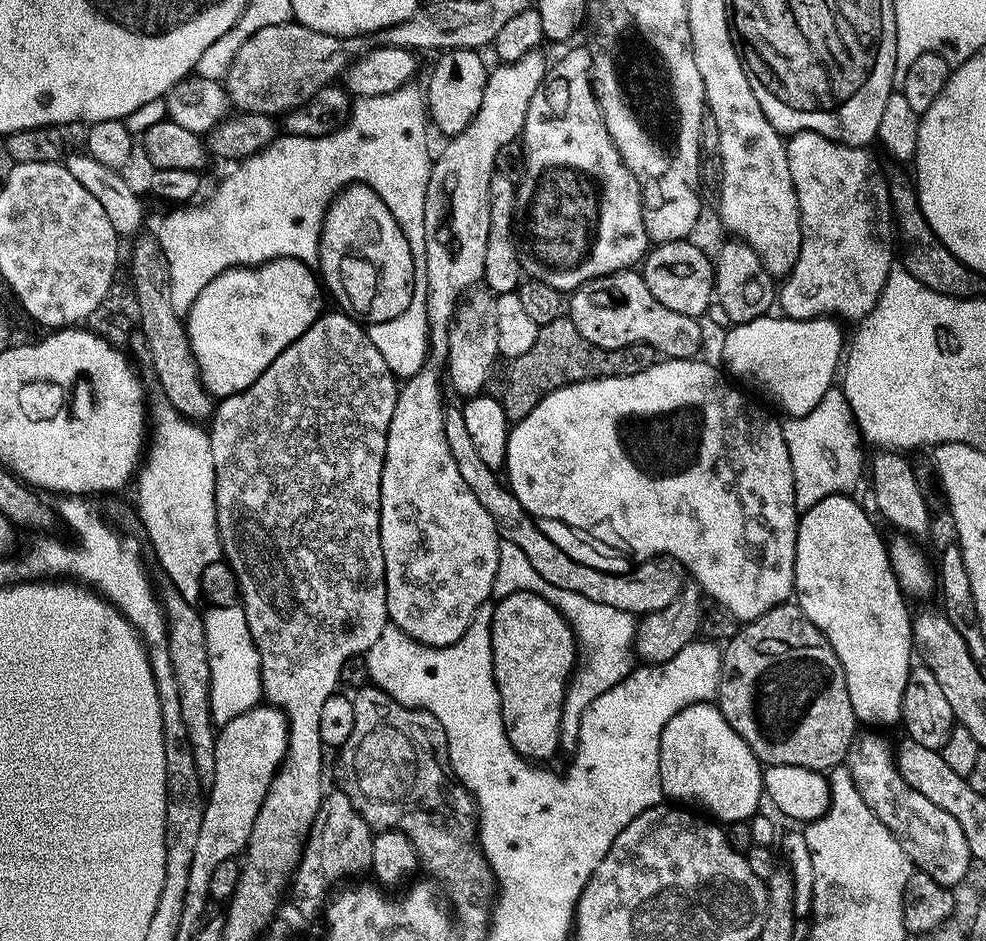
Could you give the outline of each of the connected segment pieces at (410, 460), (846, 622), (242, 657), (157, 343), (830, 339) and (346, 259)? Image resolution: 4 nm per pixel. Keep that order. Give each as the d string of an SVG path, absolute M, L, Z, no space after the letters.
M426 366L400 388L394 422L390 422L382 474L380 529L386 558L389 621L410 639L428 648L449 648L463 638L466 630L470 630L470 622L477 620L478 609L493 599L502 541L494 526L494 518L490 518L486 506L474 498L470 486L466 486L462 479L458 462L454 462L454 454L450 454L450 442L446 442L444 429L446 403L440 389L442 372L432 367Z
M848 494L831 496L826 498L826 502L818 502L818 506L814 506L810 511L801 515L800 525L798 526L798 556L796 558L794 600L795 603L800 605L800 609L806 614L806 618L810 618L810 622L814 622L814 626L818 626L818 630L822 630L822 634L830 642L830 646L834 646L834 654L838 654L838 658L842 662L842 670L846 672L846 686L850 690L850 706L854 706L857 721L861 725L869 724L872 727L869 729L884 730L880 728L888 728L891 724L899 725L904 718L902 698L906 698L906 682L910 682L910 674L914 667L914 661L912 661L912 652L914 656L914 637L912 634L914 618L912 614L908 614L909 601L906 599L904 591L901 590L898 578L892 569L889 545L886 540L884 544L879 530L876 529L875 522L868 517L867 510L858 501L852 499L856 498Z
M238 604L211 607L204 616L212 680L212 717L220 728L257 707L263 699L260 651L249 632L250 618L240 607Z
M164 264L164 296L134 296L140 304L141 318L138 321L144 334L144 342L150 355L152 355L152 368L160 375L160 386L165 396L165 401L172 408L186 417L193 423L204 424L211 421L215 415L215 399L204 389L204 384L200 381L200 368L197 366L196 359L193 356L193 350L190 346L187 327L181 318L181 315L173 306L171 300L171 274L169 264Z
M769 314L767 316L764 316L760 320L755 320L754 322L750 322L749 324L735 325L735 327L731 329L732 333L730 333L729 336L726 337L724 340L725 365L723 364L723 367L727 369L727 371L731 373L733 377L735 377L734 375L736 375L737 378L735 377L735 379L739 381L741 385L756 383L757 390L760 391L762 395L769 396L769 398L772 399L773 402L776 403L777 406L785 412L785 417L797 420L798 418L802 418L806 414L810 414L813 408L816 408L822 401L824 401L824 399L826 398L826 394L830 391L833 391L835 384L832 383L834 383L835 380L837 383L838 373L841 371L842 368L842 357L845 355L846 352L846 336L844 340L844 332L842 329L840 329L843 327L841 327L841 325L832 318L821 318L819 320L789 320L787 318L779 318L780 320L775 320L774 317L775 315Z
M352 184L345 188L343 192L337 196L335 202L330 206L330 210L324 219L324 229L322 230L322 238L320 239L320 263L318 265L319 275L322 277L322 284L325 289L332 291L332 296L353 316L356 320L365 320L368 324L377 324L383 326L389 324L390 321L396 320L398 314L406 314L406 309L410 306L412 295L416 289L416 267L414 266L414 254L410 250L410 242L406 242L406 234L402 230L402 226L394 218L394 214L390 210L390 206L386 206L386 202L382 200L375 190L369 188L367 184Z

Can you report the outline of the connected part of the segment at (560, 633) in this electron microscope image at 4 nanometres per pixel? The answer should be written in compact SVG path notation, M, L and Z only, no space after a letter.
M516 592L503 597L496 604L492 626L492 657L494 678L502 702L504 729L512 748L529 762L548 762L552 755L560 752L560 727L562 706L566 702L568 681L578 667L578 645L576 635L568 620L557 608L550 606L541 596L529 592Z

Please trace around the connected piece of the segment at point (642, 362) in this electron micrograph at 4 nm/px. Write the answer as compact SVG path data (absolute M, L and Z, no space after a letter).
M561 318L541 327L534 347L522 354L522 358L511 361L509 368L512 369L508 372L508 385L504 388L502 403L509 421L519 422L530 418L530 414L538 410L540 403L558 390L591 380L642 374L657 360L658 354L645 344L636 344L622 350L606 350L594 346L586 338L582 338L578 326L574 326L571 318Z

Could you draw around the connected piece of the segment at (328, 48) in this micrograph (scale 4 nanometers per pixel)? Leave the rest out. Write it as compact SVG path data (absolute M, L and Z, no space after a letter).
M305 24L266 26L238 50L226 77L228 98L237 113L283 117L310 103L324 88L333 87L353 60L369 51L364 38L341 38L315 32Z

